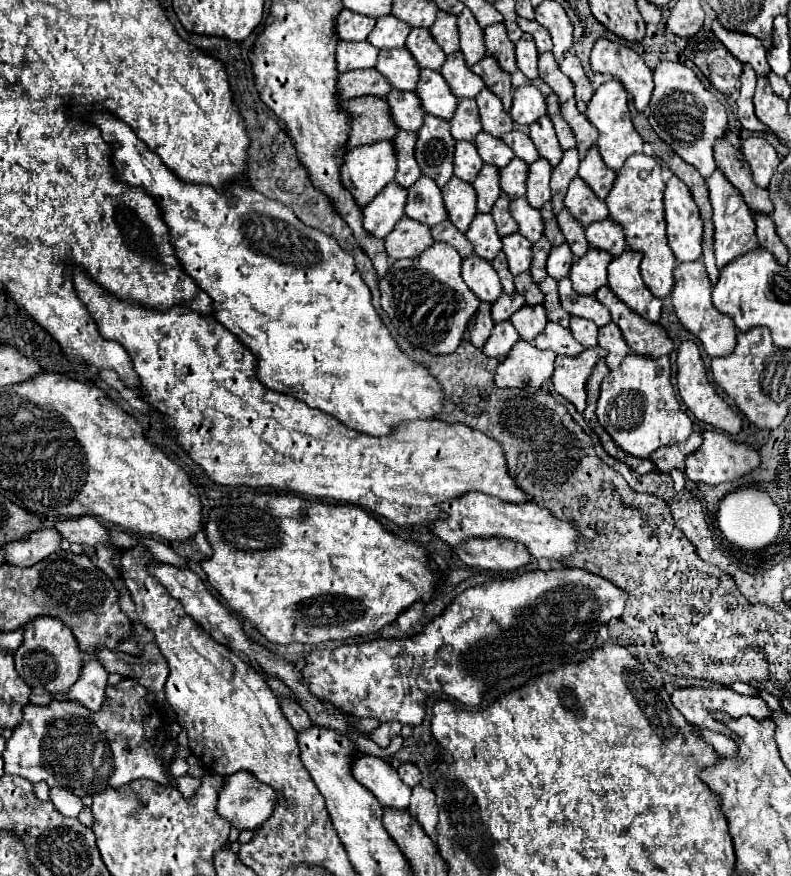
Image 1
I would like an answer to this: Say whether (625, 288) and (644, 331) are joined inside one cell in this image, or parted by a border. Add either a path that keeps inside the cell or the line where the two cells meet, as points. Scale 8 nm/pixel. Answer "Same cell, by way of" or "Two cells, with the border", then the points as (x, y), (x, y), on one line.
Two cells, with the border (607, 284), (612, 293), (634, 313), (637, 313), (645, 320), (657, 323)

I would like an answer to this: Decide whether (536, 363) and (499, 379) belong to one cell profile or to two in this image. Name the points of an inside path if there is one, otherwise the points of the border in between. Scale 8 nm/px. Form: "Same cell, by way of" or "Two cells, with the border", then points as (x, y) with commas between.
Same cell, by way of (518, 373)

